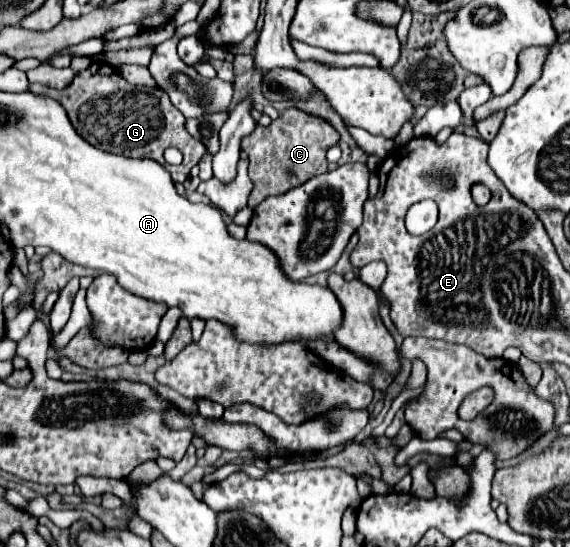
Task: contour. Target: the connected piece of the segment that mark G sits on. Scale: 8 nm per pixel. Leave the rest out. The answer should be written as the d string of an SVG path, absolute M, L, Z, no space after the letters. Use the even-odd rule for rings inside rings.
M93 61L89 69L79 71L73 83L63 91L55 91L37 83L33 83L29 89L35 95L45 95L59 101L65 107L75 131L93 147L125 157L149 157L161 163L177 183L183 183L189 177L191 167L197 165L205 153L205 145L185 131L185 117L171 105L163 89L129 85L123 81L119 71L109 67L105 61ZM167 147L177 147L183 153L181 165L171 167L165 163L163 151Z

